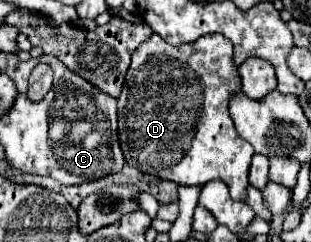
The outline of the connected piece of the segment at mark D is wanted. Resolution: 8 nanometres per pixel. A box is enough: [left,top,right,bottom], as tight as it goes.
[118,34,254,202]

